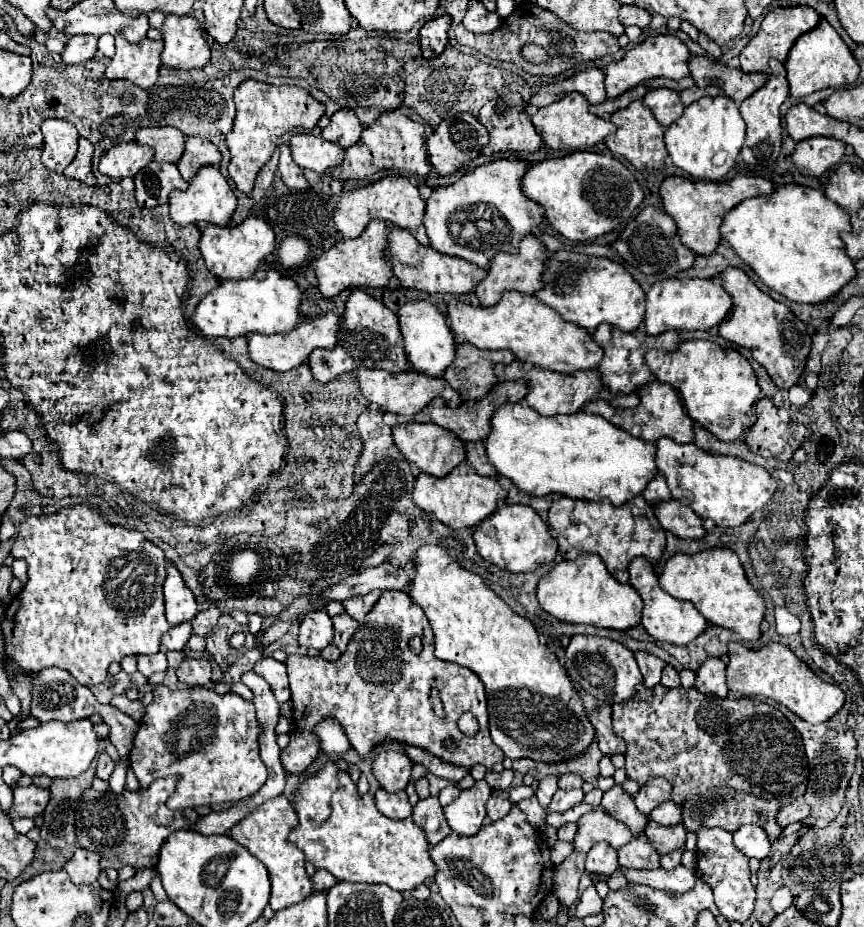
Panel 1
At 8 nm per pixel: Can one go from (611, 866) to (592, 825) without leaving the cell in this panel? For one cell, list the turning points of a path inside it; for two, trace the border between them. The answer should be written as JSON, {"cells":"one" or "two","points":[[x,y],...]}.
{"cells":"two","points":[[586,855],[599,842],[606,842],[618,851]]}

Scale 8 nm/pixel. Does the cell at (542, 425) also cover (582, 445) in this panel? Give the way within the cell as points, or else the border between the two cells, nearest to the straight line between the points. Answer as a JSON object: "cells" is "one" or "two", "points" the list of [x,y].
{"cells":"one","points":[[578,442]]}

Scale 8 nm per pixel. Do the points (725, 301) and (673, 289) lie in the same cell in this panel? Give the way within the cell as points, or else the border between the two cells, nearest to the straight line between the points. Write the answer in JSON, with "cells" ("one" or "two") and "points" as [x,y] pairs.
{"cells":"one","points":[[669,297]]}

